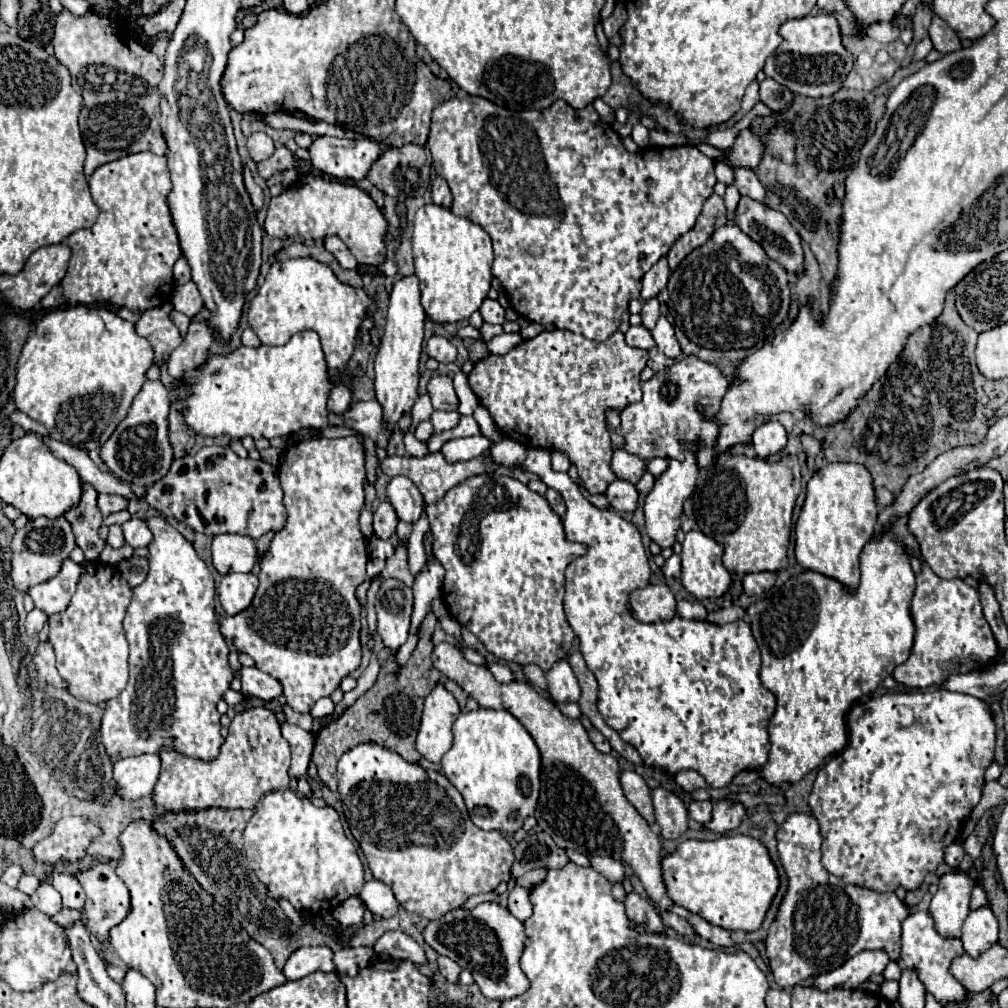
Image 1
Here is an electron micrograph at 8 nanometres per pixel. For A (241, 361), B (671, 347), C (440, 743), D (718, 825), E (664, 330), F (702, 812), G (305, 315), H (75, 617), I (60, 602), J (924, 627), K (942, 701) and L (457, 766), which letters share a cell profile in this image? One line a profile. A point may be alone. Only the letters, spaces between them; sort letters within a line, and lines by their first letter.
A
B E
C
D
F
G
H
I
J
K
L

